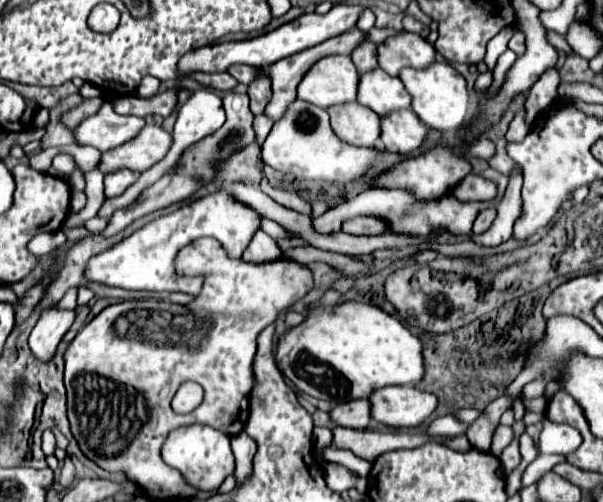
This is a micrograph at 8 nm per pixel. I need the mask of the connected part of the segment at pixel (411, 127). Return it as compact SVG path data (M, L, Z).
M410 108L392 110L386 116L380 116L380 144L388 152L410 156L422 146L424 138L426 126Z

